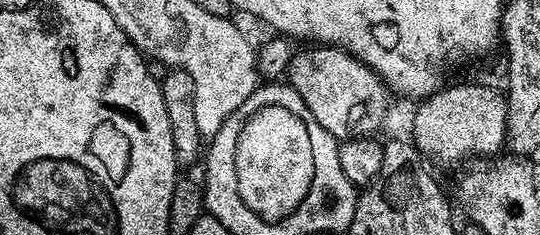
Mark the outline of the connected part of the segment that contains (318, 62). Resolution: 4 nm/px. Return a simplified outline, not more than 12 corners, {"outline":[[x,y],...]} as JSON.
{"outline":[[296,49],[285,78],[336,140],[378,135],[392,98],[346,49]]}

